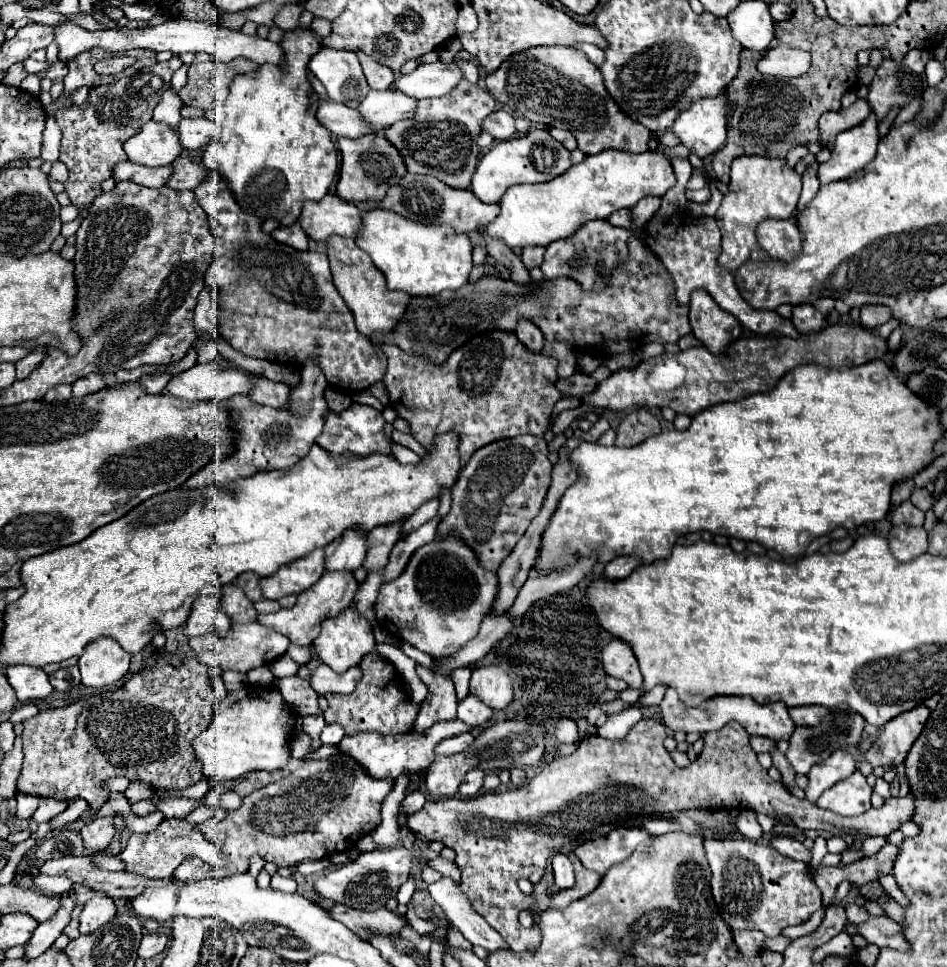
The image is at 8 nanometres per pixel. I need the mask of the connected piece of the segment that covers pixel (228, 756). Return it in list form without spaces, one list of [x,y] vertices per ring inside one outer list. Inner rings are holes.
[[[250,685],[228,693],[220,701],[214,721],[194,739],[194,751],[204,765],[204,773],[212,781],[232,783],[244,773],[282,769],[290,759],[290,735],[286,729],[290,717],[290,707],[282,695],[270,687]]]

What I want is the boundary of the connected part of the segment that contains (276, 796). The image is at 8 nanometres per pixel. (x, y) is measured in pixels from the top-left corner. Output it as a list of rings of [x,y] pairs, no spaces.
[[[336,753],[324,761],[304,761],[300,769],[290,773],[288,777],[274,781],[262,789],[252,791],[248,797],[244,797],[244,803],[240,809],[230,811],[226,819],[208,819],[198,829],[212,841],[230,861],[242,861],[246,863],[252,855],[262,855],[266,861],[272,861],[280,867],[298,865],[304,859],[324,859],[328,855],[340,851],[348,851],[354,847],[354,843],[364,833],[372,833],[382,817],[380,807],[386,795],[392,791],[394,781],[374,781],[362,765],[358,767],[358,761],[352,757],[346,757],[346,753]]]

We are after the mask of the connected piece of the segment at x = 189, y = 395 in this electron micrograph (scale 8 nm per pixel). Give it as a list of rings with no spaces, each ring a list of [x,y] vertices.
[[[212,361],[174,375],[166,393],[184,401],[226,401],[236,395],[246,397],[252,387],[252,379],[246,373]]]

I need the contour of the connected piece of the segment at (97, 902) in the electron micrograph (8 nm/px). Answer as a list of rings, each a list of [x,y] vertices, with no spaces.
[[[108,895],[92,897],[80,913],[80,933],[90,935],[98,927],[110,923],[116,917],[116,905]]]

